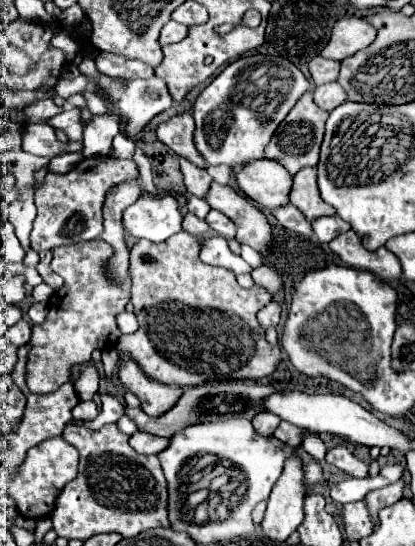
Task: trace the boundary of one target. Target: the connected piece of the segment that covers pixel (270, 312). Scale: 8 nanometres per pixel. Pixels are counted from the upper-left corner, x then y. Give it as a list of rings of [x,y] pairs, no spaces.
[[[276,298],[258,312],[258,322],[264,330],[278,326],[278,322],[280,322],[280,304],[278,304]]]

